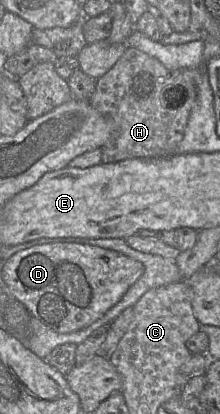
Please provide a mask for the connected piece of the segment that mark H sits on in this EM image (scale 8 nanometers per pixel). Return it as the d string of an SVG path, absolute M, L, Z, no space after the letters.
M127 46L114 66L97 79L90 104L116 124L115 135L101 148L101 163L176 154L197 98L199 68L167 69L159 60Z

